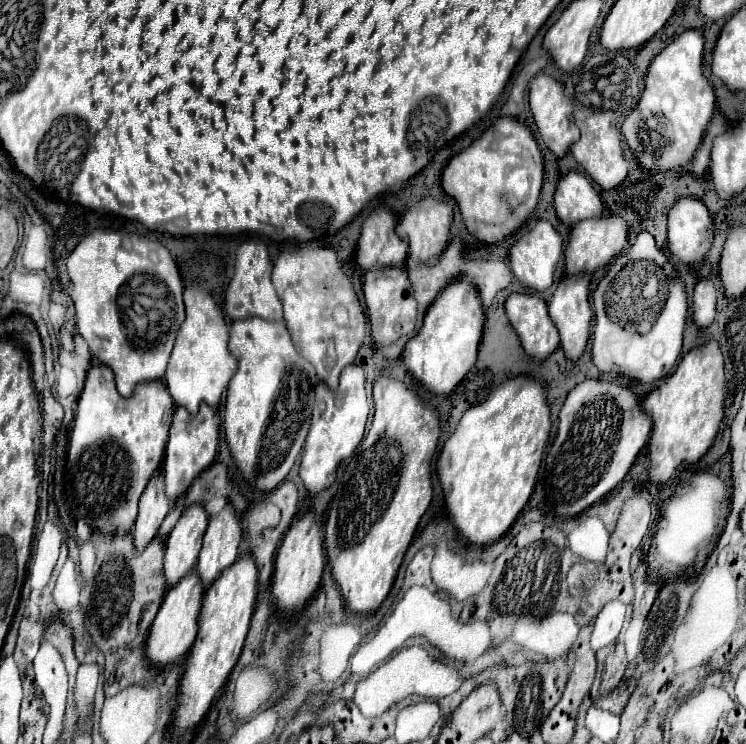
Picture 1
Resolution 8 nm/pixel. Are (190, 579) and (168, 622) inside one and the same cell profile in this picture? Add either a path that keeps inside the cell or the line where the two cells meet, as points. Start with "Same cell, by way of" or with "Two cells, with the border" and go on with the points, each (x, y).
Same cell, by way of (182, 602)

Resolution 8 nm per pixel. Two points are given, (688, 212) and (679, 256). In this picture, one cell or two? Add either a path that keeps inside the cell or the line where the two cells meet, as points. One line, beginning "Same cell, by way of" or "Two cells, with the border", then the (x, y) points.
Same cell, by way of (686, 252)

